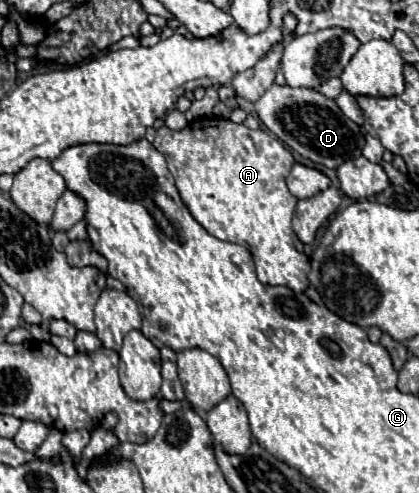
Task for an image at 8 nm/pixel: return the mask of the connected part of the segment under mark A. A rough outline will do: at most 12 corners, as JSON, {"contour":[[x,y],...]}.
{"contour":[[157,129],[181,199],[247,247],[263,285],[305,293],[295,159],[265,129]]}

